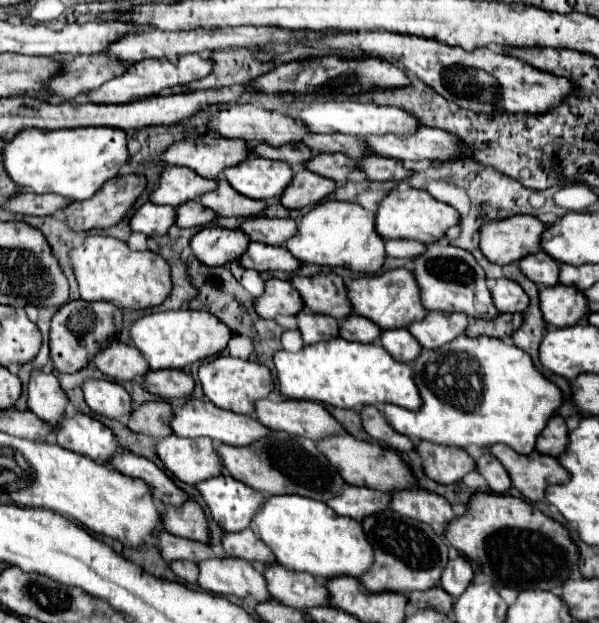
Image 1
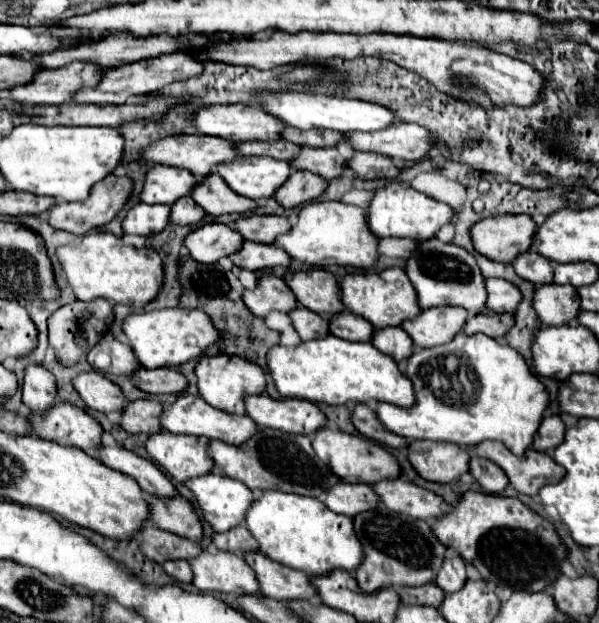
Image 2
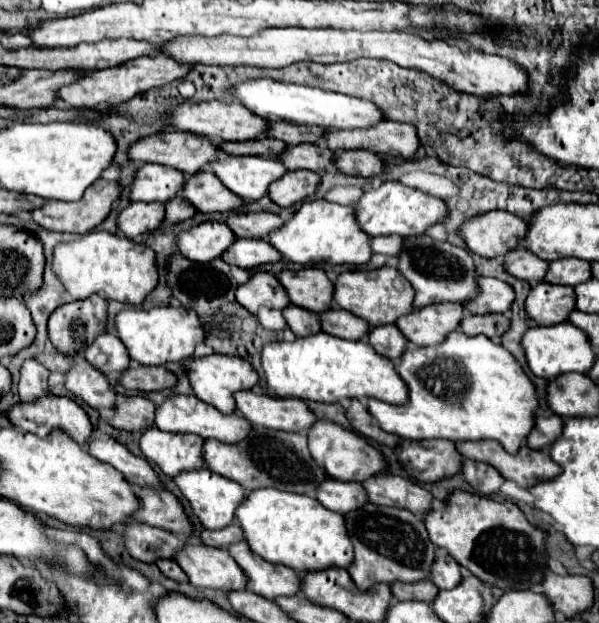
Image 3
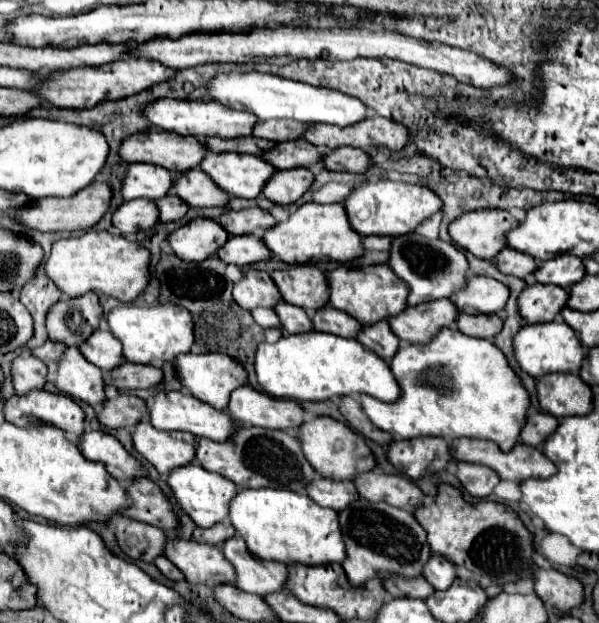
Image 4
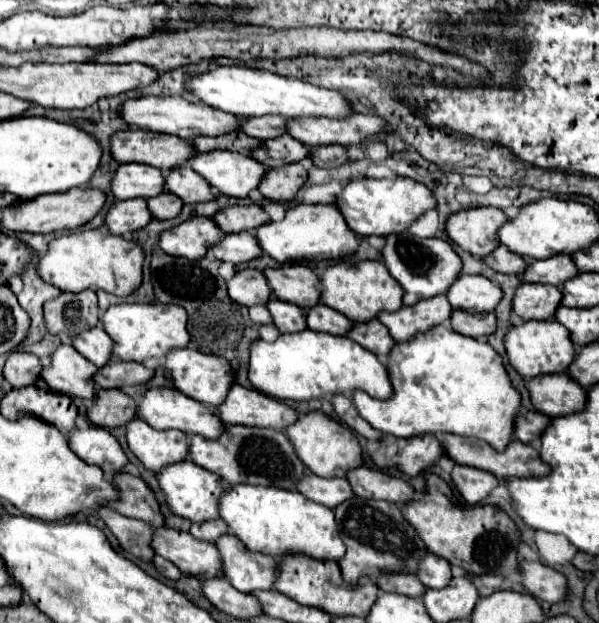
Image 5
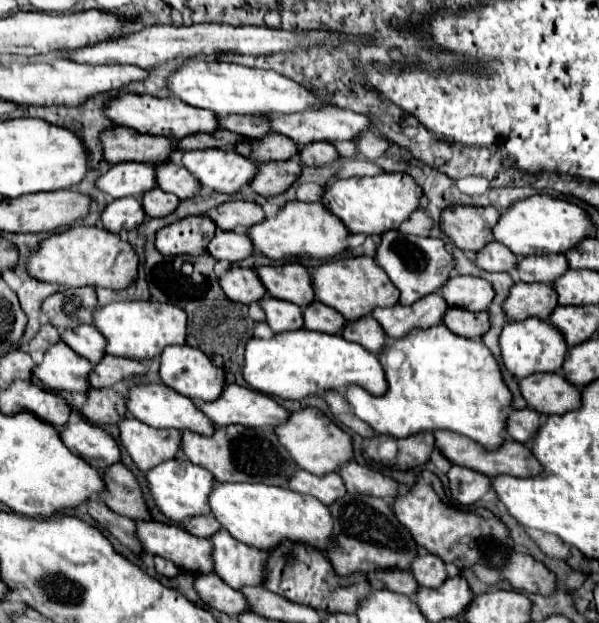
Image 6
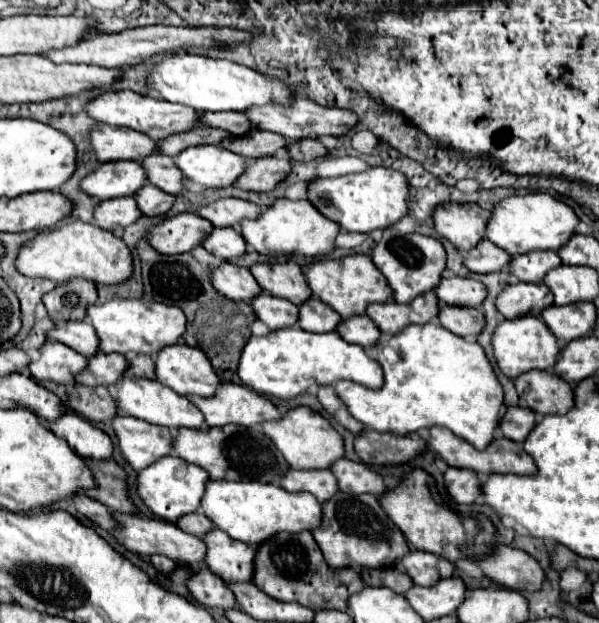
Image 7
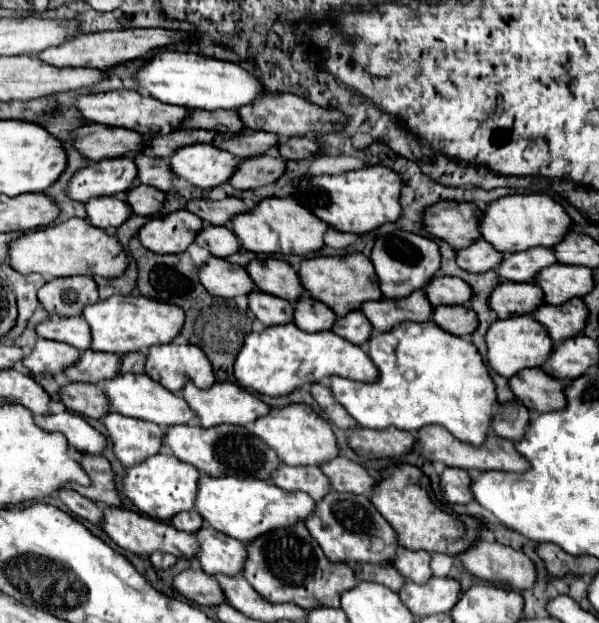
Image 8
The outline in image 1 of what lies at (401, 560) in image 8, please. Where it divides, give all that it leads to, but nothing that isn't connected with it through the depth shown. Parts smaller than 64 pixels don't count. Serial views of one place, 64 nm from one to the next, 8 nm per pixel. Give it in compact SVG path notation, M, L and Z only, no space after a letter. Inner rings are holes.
M456 550L450 552L450 562L442 574L440 586L452 594L452 596L460 596L474 580L474 568L470 564L468 558L456 554Z

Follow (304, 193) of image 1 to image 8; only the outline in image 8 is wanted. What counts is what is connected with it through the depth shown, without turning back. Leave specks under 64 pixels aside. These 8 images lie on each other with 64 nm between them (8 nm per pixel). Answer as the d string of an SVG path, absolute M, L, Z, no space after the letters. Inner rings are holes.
M252 156L238 164L236 172L230 178L230 184L238 190L256 190L260 186L272 184L284 172L286 160L280 156Z

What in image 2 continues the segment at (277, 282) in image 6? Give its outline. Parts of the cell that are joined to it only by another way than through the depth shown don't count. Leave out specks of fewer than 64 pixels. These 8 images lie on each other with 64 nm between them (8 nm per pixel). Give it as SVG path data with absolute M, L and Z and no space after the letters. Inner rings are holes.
M310 270L296 274L288 272L284 280L296 294L298 302L316 314L336 316L346 310L340 300L340 282L332 272L326 270Z

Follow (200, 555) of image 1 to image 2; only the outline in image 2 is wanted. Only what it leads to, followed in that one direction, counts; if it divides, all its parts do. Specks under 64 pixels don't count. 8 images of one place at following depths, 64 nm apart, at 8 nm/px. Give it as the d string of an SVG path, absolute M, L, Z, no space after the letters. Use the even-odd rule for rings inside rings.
M144 526L140 532L144 542L142 542L142 552L152 558L158 564L164 564L168 560L180 560L180 558L196 558L204 548L198 542L192 542L188 538L180 538L172 532L160 530L156 526Z

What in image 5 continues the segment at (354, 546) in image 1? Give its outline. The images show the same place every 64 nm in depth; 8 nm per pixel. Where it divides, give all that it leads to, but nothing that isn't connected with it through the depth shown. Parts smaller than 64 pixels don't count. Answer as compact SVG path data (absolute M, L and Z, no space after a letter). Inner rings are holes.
M238 484L232 486L222 498L220 498L220 518L228 524L230 534L238 536L252 552L264 552L268 556L284 556L284 552L296 552L304 556L312 556L318 560L340 560L346 552L344 542L340 540L336 532L336 520L334 510L316 504L308 500L300 492L290 492L274 486L250 486L250 484Z

